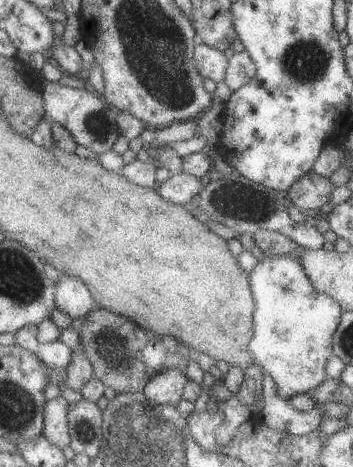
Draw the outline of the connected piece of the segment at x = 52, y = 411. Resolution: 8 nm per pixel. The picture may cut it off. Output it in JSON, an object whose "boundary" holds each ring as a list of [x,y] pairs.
{"boundary":[[[59,396],[47,402],[44,435],[57,447],[72,447],[69,426],[69,401]]]}

